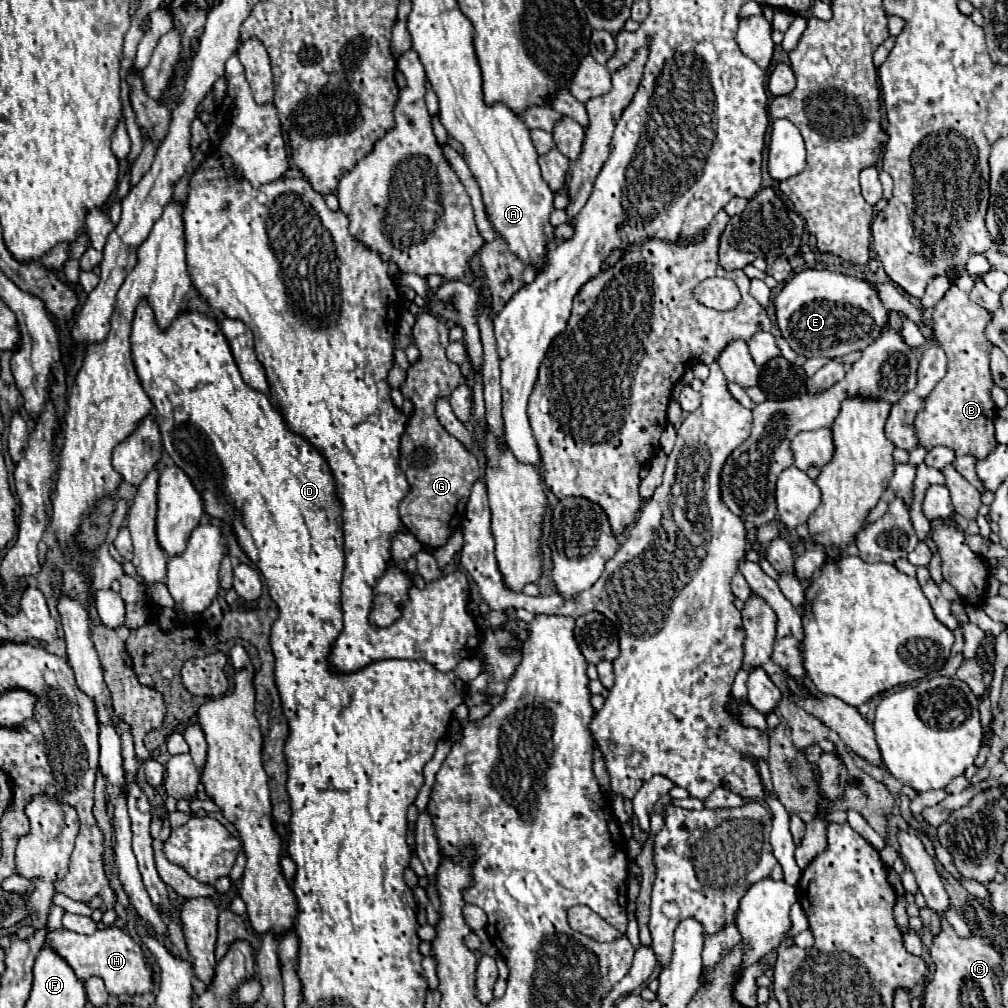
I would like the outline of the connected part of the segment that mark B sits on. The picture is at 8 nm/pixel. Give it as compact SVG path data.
M952 286L934 306L932 320L932 330L936 334L938 346L946 352L948 368L946 376L932 388L928 398L924 398L924 408L916 414L914 428L918 446L924 450L946 446L952 448L956 456L970 454L976 460L988 458L988 454L998 446L994 438L996 404L990 396L990 390L994 386L990 374L990 352L994 344L988 342L984 334L988 322L992 320L992 314L982 306L970 302L966 292Z

